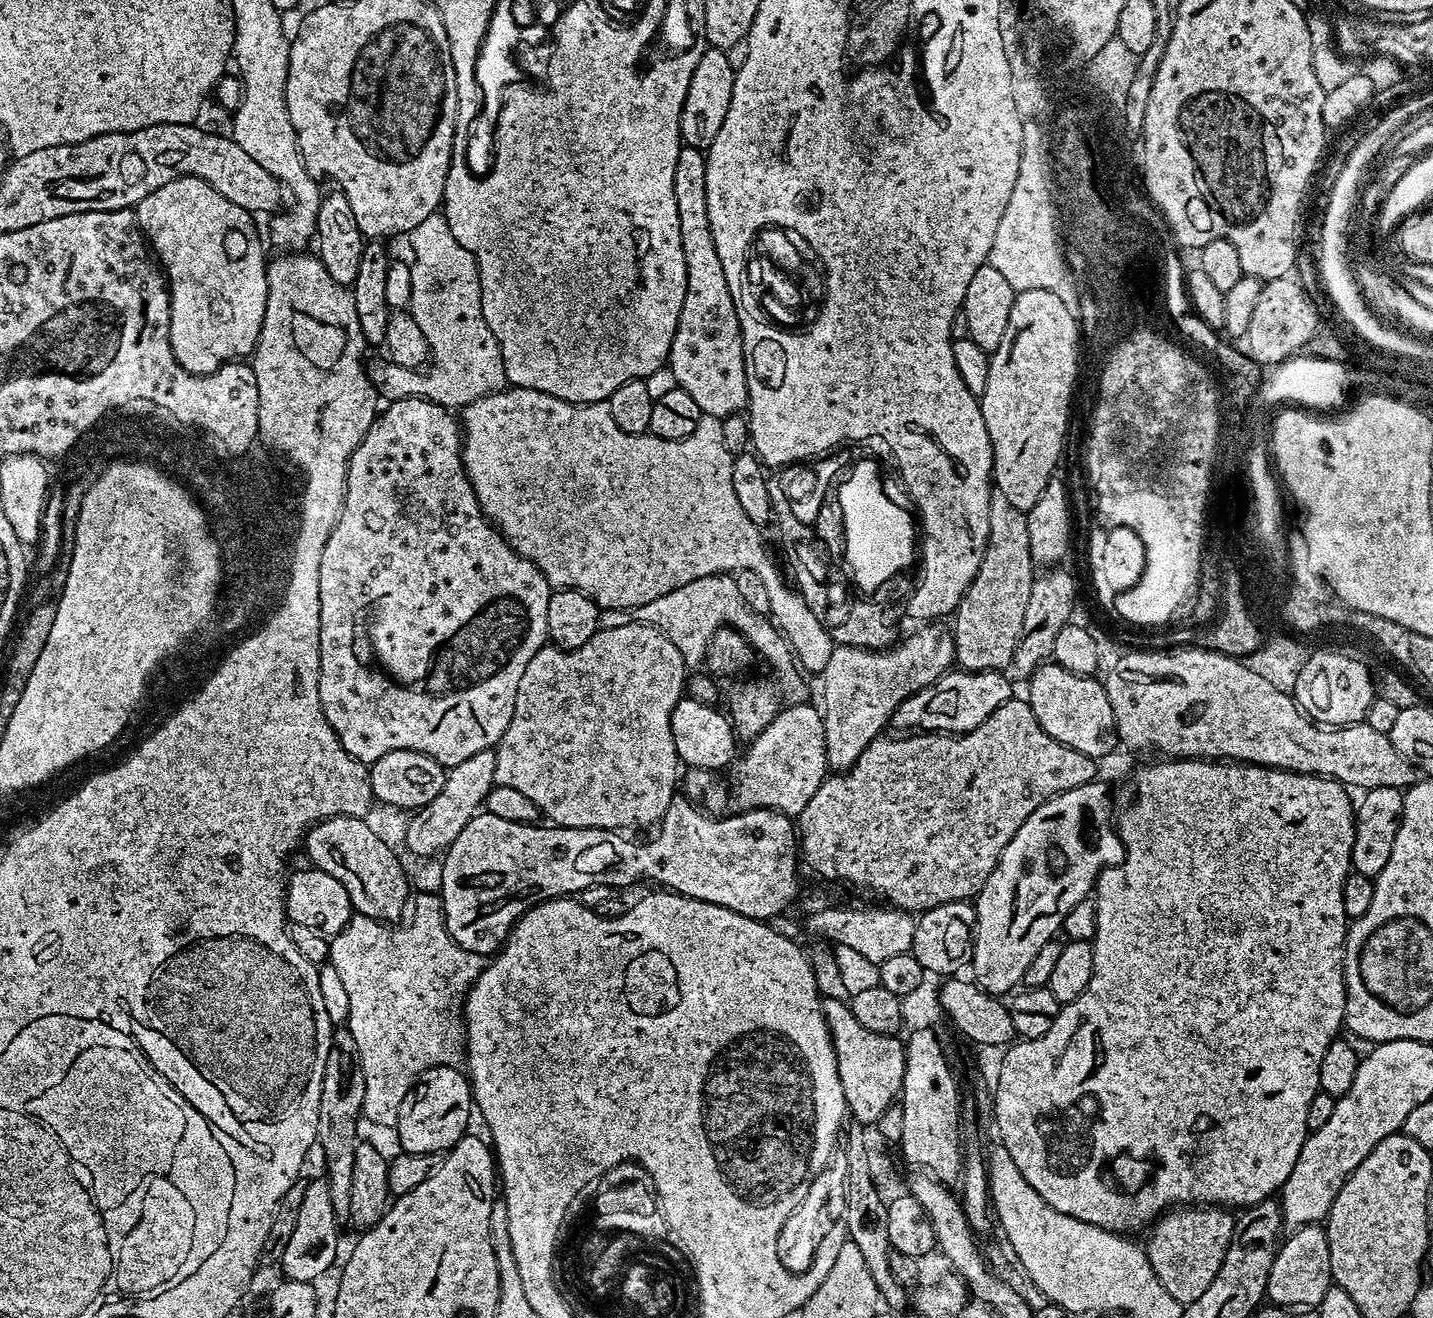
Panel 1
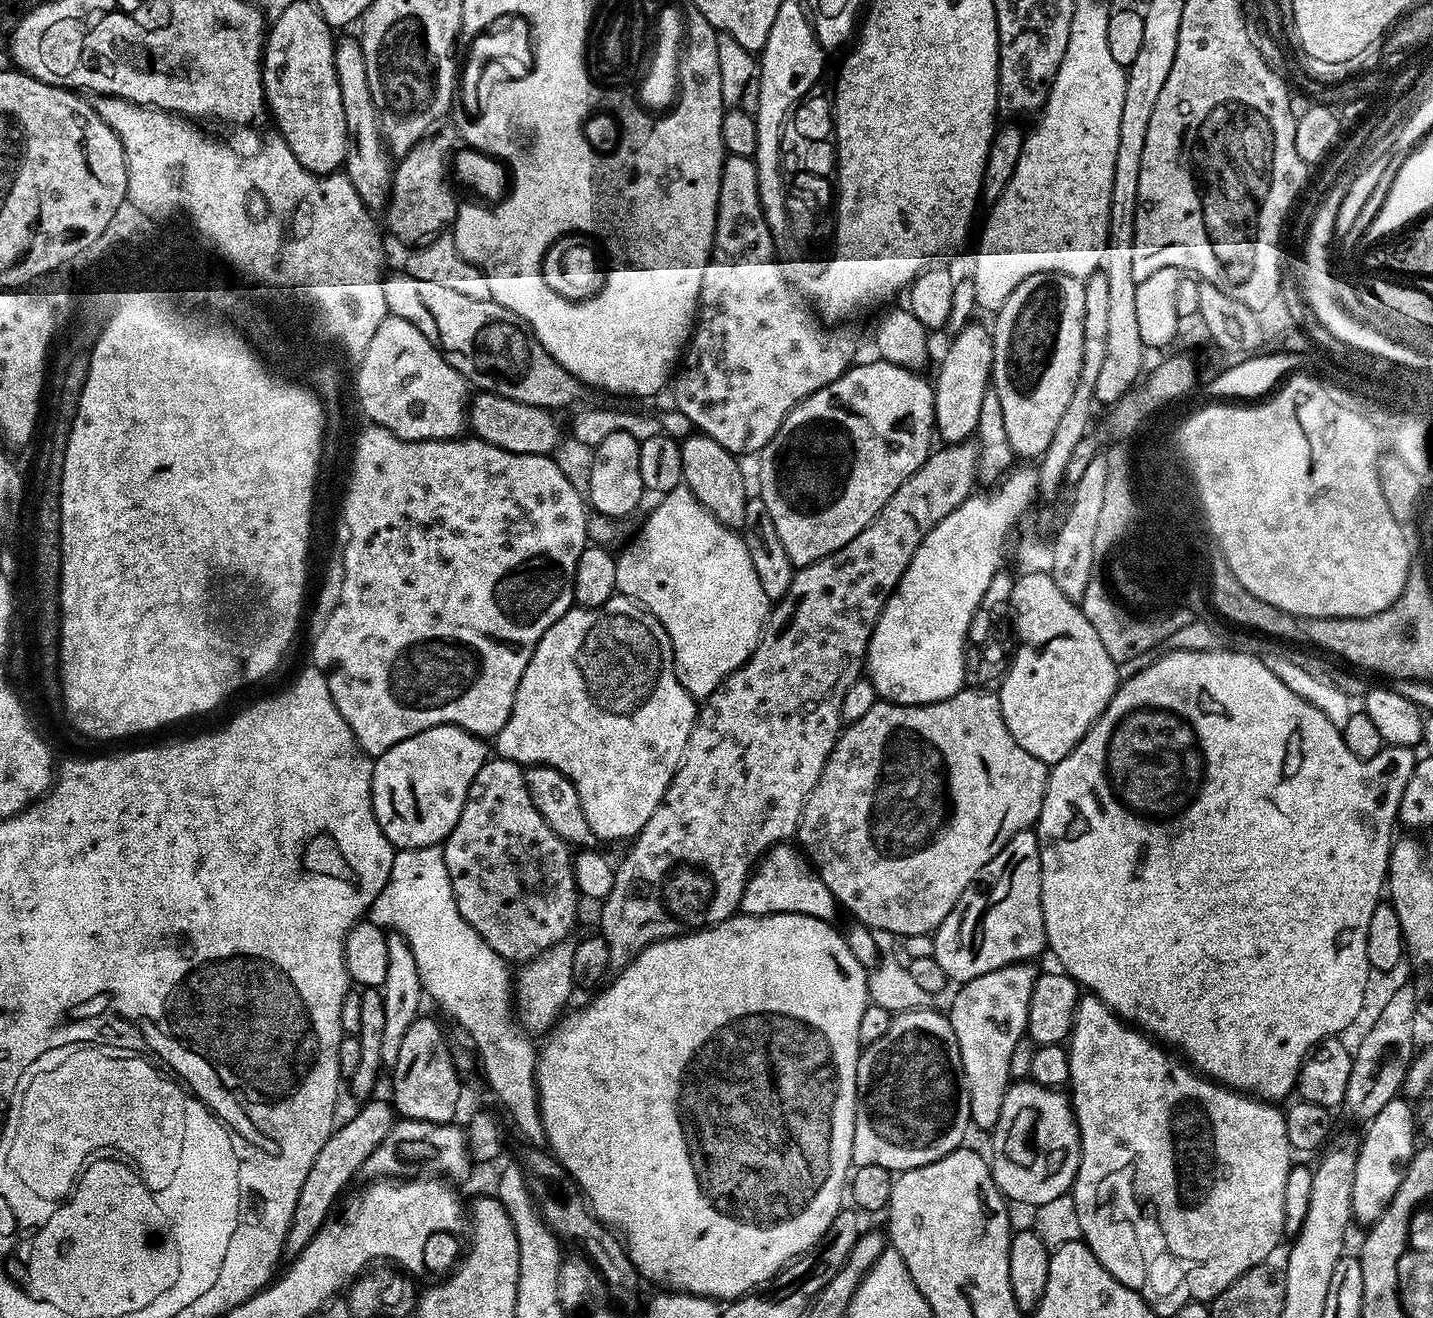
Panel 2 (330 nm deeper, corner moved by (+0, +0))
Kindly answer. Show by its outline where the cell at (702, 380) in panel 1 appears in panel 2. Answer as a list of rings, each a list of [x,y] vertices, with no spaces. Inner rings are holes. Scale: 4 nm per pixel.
[[[729,155],[725,159],[722,178],[720,179],[720,197],[716,207],[716,233],[712,239],[712,259],[708,261],[706,274],[702,274],[698,315],[694,321],[694,331],[691,333],[690,343],[683,353],[682,363],[674,376],[674,391],[676,393],[676,411],[686,414],[686,418],[690,418],[693,429],[714,438],[719,444],[726,446],[726,450],[733,452],[737,458],[745,458],[744,456],[750,455],[751,452],[763,453],[765,446],[770,442],[770,438],[774,438],[774,434],[778,434],[786,414],[790,414],[794,405],[802,402],[810,394],[814,394],[814,390],[822,390],[822,386],[834,382],[834,378],[838,378],[843,372],[847,372],[857,359],[856,340],[844,329],[847,327],[825,326],[815,311],[806,307],[800,293],[784,277],[784,270],[776,255],[776,247],[772,238],[770,226],[764,217],[764,207],[760,201],[760,179],[756,173],[755,159],[751,156]]]

